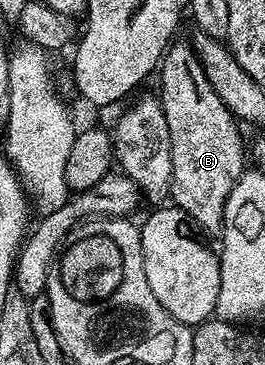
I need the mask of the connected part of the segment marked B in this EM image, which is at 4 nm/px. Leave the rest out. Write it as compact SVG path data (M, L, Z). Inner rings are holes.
M187 44L168 46L158 66L159 77L158 98L165 112L172 144L171 200L186 211L193 224L201 230L219 230L224 224L226 199L230 199L230 191L246 169L241 126L226 103L218 99L218 91L210 87L210 79L206 79L206 71L202 71L198 55Z

